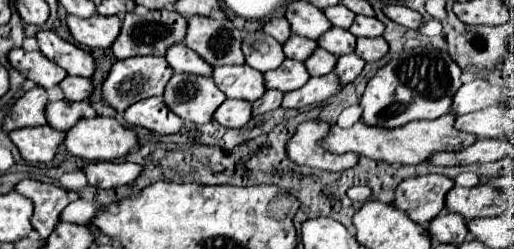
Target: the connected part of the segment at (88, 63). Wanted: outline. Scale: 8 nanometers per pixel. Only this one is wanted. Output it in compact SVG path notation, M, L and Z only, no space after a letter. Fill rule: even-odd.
M37 31L35 37L39 43L39 51L47 59L51 59L59 67L63 67L67 71L67 75L77 75L77 77L93 75L93 71L95 71L93 57L87 51L83 51L81 47L63 41L53 31Z

